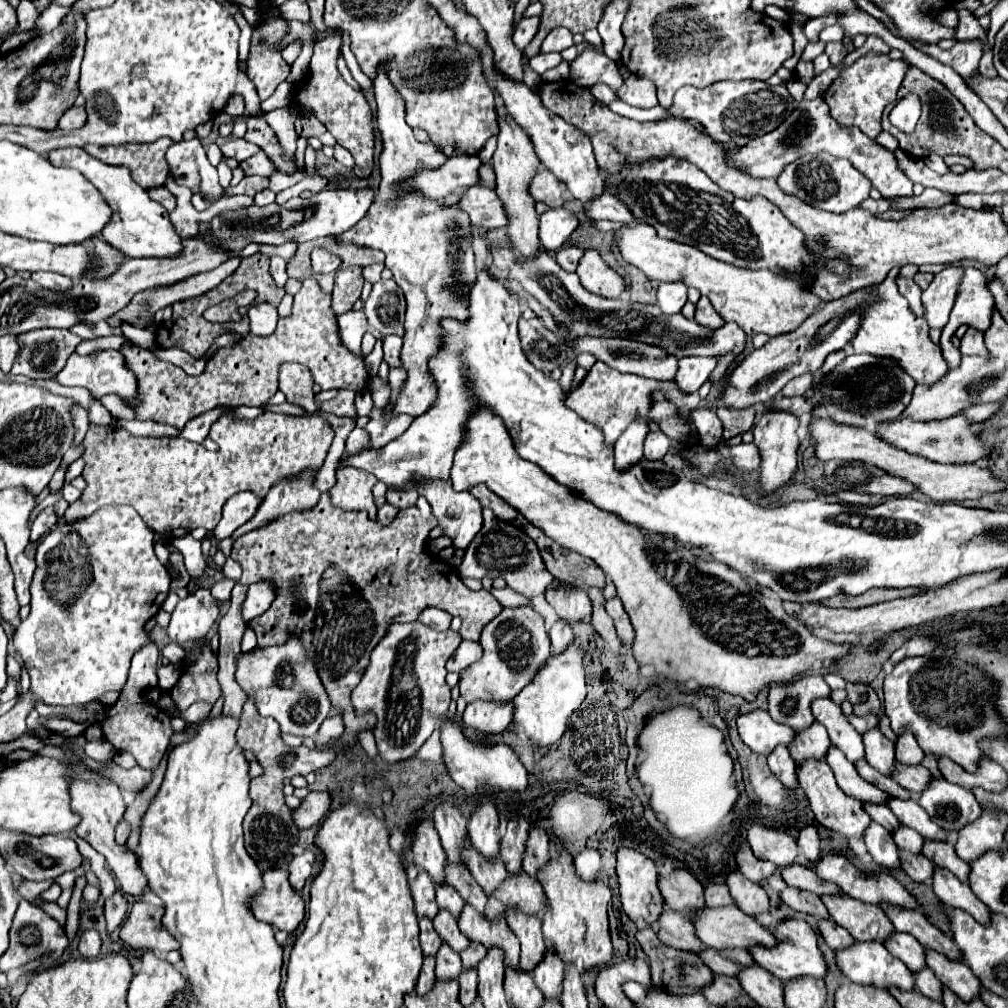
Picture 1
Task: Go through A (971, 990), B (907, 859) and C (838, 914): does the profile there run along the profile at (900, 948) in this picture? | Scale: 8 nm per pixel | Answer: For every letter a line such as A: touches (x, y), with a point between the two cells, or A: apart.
A: touches (924, 958)
B: apart
C: touches (887, 937)

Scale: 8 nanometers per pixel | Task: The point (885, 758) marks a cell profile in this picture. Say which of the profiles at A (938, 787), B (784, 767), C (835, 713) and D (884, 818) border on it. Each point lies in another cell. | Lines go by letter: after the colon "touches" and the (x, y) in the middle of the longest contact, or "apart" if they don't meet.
A: apart
B: apart
C: touches (863, 746)
D: apart

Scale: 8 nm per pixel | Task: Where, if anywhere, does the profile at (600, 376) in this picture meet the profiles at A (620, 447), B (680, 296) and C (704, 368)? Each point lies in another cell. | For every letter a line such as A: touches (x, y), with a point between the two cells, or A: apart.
A: touches (628, 425)
B: apart
C: touches (679, 387)

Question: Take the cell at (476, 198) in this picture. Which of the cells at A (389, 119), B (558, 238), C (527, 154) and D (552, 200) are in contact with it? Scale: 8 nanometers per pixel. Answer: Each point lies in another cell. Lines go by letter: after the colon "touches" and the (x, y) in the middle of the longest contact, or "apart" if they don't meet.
A: touches (466, 213)
B: apart
C: touches (504, 206)
D: apart

